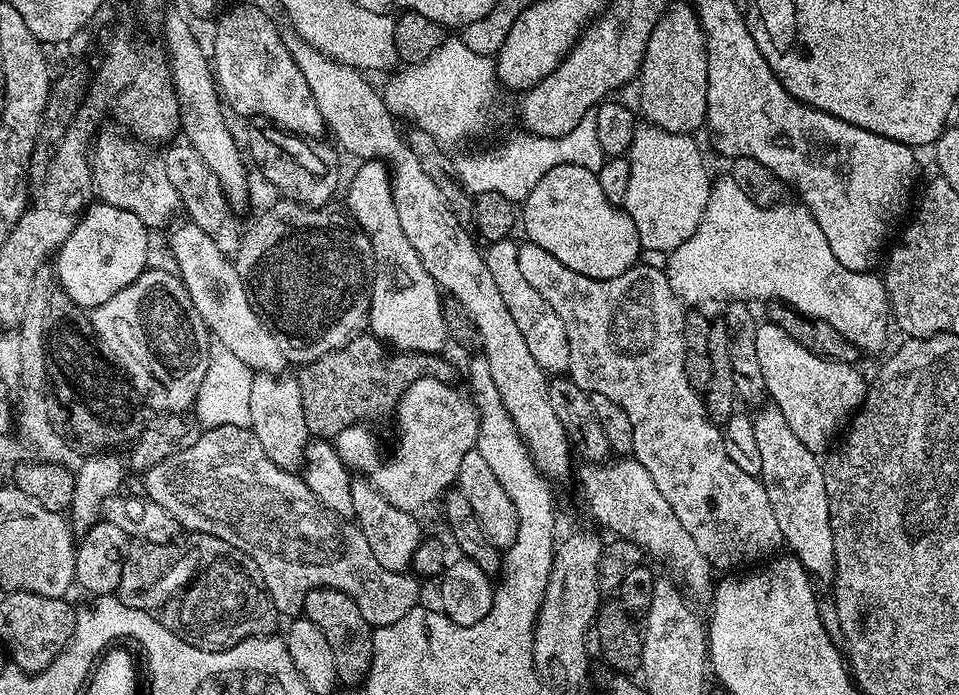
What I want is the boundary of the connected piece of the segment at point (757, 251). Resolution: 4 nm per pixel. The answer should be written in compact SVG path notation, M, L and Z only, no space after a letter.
M731 178L717 179L712 185L712 193L706 202L706 214L702 214L702 222L698 222L698 230L694 230L694 234L690 238L686 238L686 242L682 242L682 246L678 246L673 252L667 253L666 260L668 260L668 264L666 263L666 271L670 282L670 290L674 290L676 297L688 306L704 306L700 304L706 303L707 300L720 300L723 296L729 296L727 299L732 302L753 302L752 300L783 302L789 308L795 308L801 316L813 316L822 322L830 322L830 326L834 326L834 330L838 330L838 334L850 338L850 342L854 342L854 346L865 353L878 351L887 342L888 326L890 328L890 307L883 279L871 271L855 272L842 266L837 258L834 258L834 253L830 250L825 235L819 229L818 222L814 220L804 205L800 202L788 203L781 202L772 208L763 208L747 196L736 180Z

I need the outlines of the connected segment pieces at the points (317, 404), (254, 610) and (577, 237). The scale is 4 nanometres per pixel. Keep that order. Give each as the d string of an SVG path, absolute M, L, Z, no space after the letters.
M361 334L346 342L346 346L311 360L298 372L309 433L316 438L334 438L342 430L368 422L364 420L395 413L405 390L422 378L455 381L456 368L444 358L435 352L393 350L378 337Z
M220 552L220 560L208 572L200 572L196 580L180 580L180 584L188 584L188 588L180 588L184 592L184 604L172 604L176 612L164 608L164 621L198 646L226 645L249 634L270 634L277 631L276 623L281 623L282 617L262 582L258 566L241 552L228 552L228 556Z
M563 164L542 174L538 186L522 202L522 232L523 228L527 243L542 246L562 266L570 266L586 278L618 278L642 256L634 222L623 207L612 204L602 194L596 173L586 170L586 166Z

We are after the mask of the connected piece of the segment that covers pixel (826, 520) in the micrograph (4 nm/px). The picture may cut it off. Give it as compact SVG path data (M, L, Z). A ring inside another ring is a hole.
M775 406L767 407L761 407L761 412L754 416L754 438L758 438L758 452L762 454L762 470L758 479L768 491L770 510L774 510L774 518L778 521L780 539L793 548L789 549L813 581L831 581L836 574L834 534L830 526L830 506L821 461L817 453L802 446L794 430L790 430L782 410Z

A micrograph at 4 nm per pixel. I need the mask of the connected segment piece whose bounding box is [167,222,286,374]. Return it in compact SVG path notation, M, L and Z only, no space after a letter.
M191 222L183 223L177 223L167 233L168 244L172 247L172 260L176 263L174 268L194 302L194 310L198 310L215 343L226 346L226 350L230 350L230 354L235 354L240 361L246 362L253 373L283 373L286 361L282 349L278 342L274 342L274 334L270 334L270 330L252 307L229 253L227 256L216 245L217 237L213 233L202 230Z

